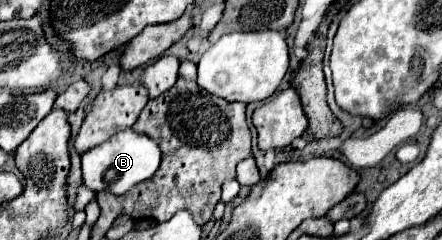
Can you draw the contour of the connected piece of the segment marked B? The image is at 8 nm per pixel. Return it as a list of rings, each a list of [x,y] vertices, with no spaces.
[[[132,127],[114,133],[108,141],[92,147],[82,155],[82,179],[92,191],[110,191],[114,195],[124,195],[134,185],[150,179],[160,167],[162,151],[156,141],[144,133],[136,133]]]

